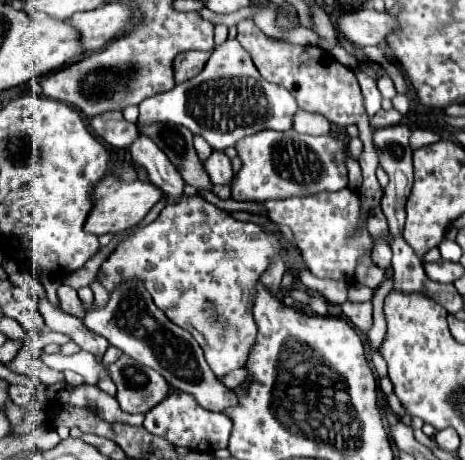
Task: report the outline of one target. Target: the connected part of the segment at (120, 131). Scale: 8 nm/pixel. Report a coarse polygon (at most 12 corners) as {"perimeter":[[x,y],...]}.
{"perimeter":[[122,112],[90,118],[90,126],[106,144],[128,148],[138,126]]}

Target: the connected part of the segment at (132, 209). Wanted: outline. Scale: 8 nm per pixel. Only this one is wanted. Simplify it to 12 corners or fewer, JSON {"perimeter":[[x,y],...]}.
{"perimeter":[[116,176],[92,188],[84,230],[136,226],[160,200],[152,182]]}

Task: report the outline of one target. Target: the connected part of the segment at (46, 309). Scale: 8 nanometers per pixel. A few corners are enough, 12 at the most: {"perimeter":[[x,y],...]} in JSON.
{"perimeter":[[46,298],[40,312],[46,326],[68,334],[82,350],[104,354],[108,344],[80,318]]}

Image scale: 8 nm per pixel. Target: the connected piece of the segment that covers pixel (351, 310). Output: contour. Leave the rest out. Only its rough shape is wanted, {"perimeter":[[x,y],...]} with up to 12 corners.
{"perimeter":[[344,302],[342,312],[362,332],[372,326],[372,302]]}

